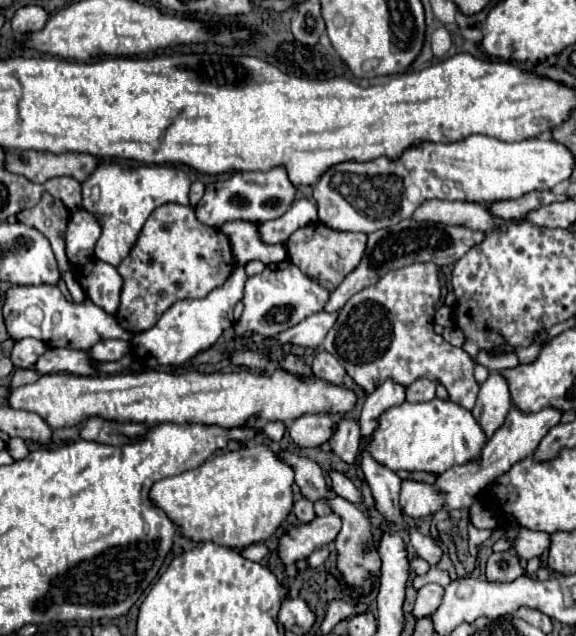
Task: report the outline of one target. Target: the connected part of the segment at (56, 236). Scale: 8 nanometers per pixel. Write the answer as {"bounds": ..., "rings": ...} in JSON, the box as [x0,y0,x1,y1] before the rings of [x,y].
{"bounds":[17,193,71,273],"rings":[[[43,193],[41,201],[33,209],[21,211],[17,219],[29,227],[35,227],[49,239],[59,263],[59,271],[65,273],[71,267],[65,255],[65,229],[69,223],[69,211],[65,205],[49,193]]]}

